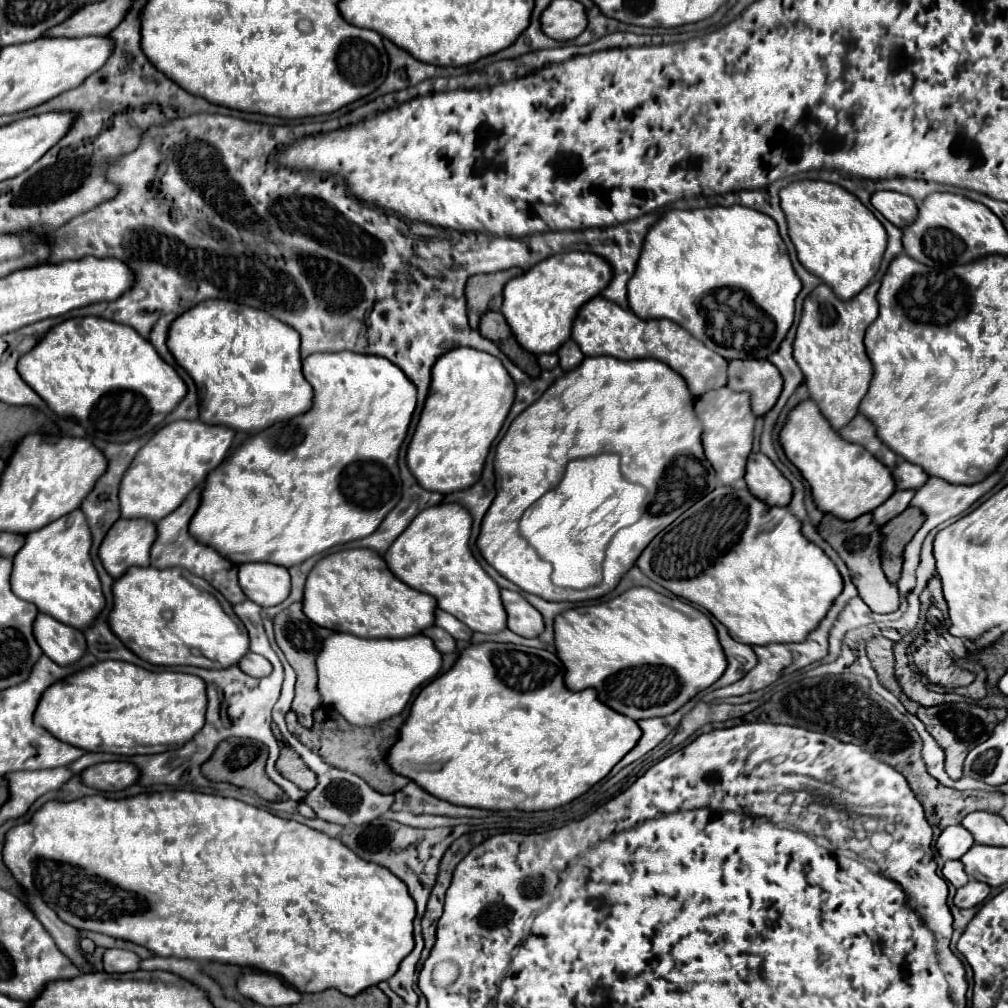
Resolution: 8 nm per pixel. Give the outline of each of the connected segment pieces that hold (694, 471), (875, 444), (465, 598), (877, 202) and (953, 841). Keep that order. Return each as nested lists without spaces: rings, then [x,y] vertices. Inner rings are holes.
[[[599,355],[585,357],[583,365],[577,365],[573,371],[561,375],[533,405],[529,405],[519,417],[513,419],[503,439],[495,445],[495,499],[487,509],[481,533],[477,537],[477,547],[485,561],[499,571],[505,579],[515,583],[525,593],[539,595],[547,601],[589,601],[607,595],[619,579],[631,569],[635,559],[647,547],[647,543],[669,523],[673,523],[685,509],[689,509],[699,497],[717,487],[715,471],[701,447],[701,423],[693,411],[693,397],[683,381],[683,377],[671,371],[663,361],[655,359],[635,359],[619,361],[615,357]],[[597,453],[617,453],[621,457],[621,473],[627,481],[639,483],[649,491],[649,501],[643,517],[621,531],[611,539],[605,561],[603,561],[603,581],[593,589],[563,589],[551,583],[551,565],[541,561],[537,553],[519,537],[519,519],[523,511],[535,503],[543,493],[551,491],[563,477],[565,465],[573,459],[593,457]]]
[[[863,415],[855,417],[855,421],[851,421],[851,425],[847,425],[847,429],[837,429],[837,431],[843,435],[843,439],[847,439],[851,443],[857,443],[857,445],[863,445],[873,457],[877,457],[877,461],[881,461],[887,467],[895,465],[897,459],[899,459],[887,445],[883,445],[877,439],[875,427]]]
[[[439,503],[415,515],[387,549],[383,559],[391,573],[409,587],[435,597],[437,607],[463,621],[471,631],[499,633],[507,625],[497,583],[483,571],[469,549],[471,515],[459,503]]]
[[[875,191],[871,195],[871,205],[893,225],[911,225],[917,217],[917,205],[909,195],[897,191]]]
[[[951,825],[943,829],[935,847],[939,855],[945,861],[949,861],[949,859],[961,859],[973,847],[973,843],[975,843],[973,835],[963,825]]]

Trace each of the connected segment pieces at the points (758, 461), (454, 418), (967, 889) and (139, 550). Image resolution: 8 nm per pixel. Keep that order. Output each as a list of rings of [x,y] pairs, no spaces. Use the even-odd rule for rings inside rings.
[[[759,451],[751,453],[751,461],[747,463],[747,473],[743,479],[747,483],[747,489],[767,505],[785,507],[791,499],[789,481]]]
[[[469,347],[451,349],[449,353],[439,357],[439,361],[433,365],[433,371],[431,371],[427,401],[423,405],[419,423],[415,427],[415,433],[411,437],[411,443],[405,455],[407,467],[417,479],[417,483],[427,491],[437,491],[437,493],[451,493],[473,485],[481,475],[491,443],[497,437],[513,405],[513,397],[515,397],[515,383],[497,357],[477,349],[469,349]]]
[[[971,879],[967,885],[963,885],[963,887],[957,889],[957,895],[955,895],[953,901],[955,901],[957,907],[969,909],[969,907],[975,907],[975,905],[983,903],[989,893],[991,893],[991,887],[989,885]]]
[[[119,519],[111,525],[107,537],[103,537],[99,547],[99,559],[107,573],[117,579],[129,567],[149,565],[149,551],[157,537],[153,521]]]

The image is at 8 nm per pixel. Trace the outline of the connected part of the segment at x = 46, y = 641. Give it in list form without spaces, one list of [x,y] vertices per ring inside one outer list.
[[[39,613],[35,617],[33,633],[43,653],[59,665],[71,665],[79,661],[87,651],[85,637],[79,629],[71,629],[47,613]]]

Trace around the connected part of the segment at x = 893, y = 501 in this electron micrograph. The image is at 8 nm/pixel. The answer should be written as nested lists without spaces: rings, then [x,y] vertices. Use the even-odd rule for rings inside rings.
[[[897,489],[897,491],[885,501],[885,505],[879,505],[879,509],[873,509],[873,511],[871,511],[871,517],[873,517],[875,525],[883,525],[883,523],[887,523],[889,519],[897,517],[903,509],[909,507],[911,497],[913,497],[913,491],[911,491],[911,489],[903,489],[903,491]]]

